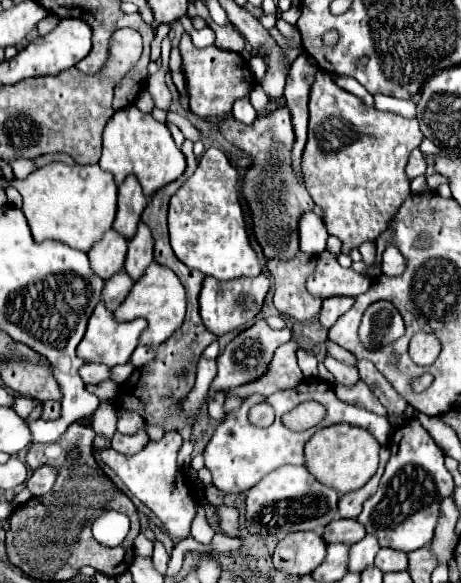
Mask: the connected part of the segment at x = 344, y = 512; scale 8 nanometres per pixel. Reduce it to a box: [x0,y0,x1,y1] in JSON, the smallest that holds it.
[339,446,389,518]

